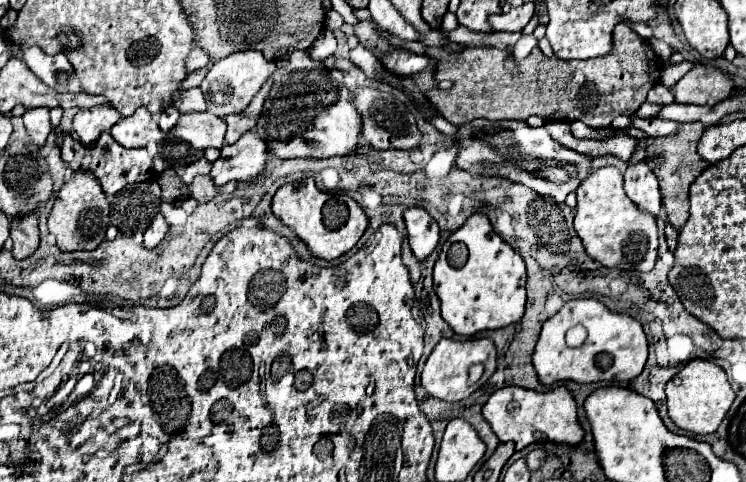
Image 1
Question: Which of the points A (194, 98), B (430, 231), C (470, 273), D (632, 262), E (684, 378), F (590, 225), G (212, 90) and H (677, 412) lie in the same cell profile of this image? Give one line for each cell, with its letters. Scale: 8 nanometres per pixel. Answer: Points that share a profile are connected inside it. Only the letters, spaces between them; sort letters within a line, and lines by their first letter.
A
B
C
D F
E H
G

